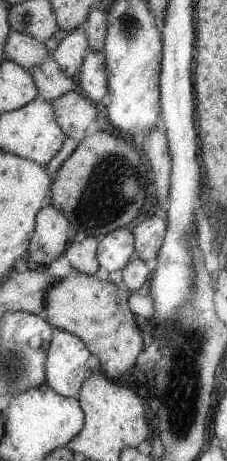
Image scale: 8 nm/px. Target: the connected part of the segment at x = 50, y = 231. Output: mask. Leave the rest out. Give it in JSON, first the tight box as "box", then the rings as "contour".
{"box":[30,206,68,263],"contour":[[[47,206],[38,213],[38,225],[30,241],[32,261],[50,263],[60,257],[68,243],[68,219],[56,207]]]}

